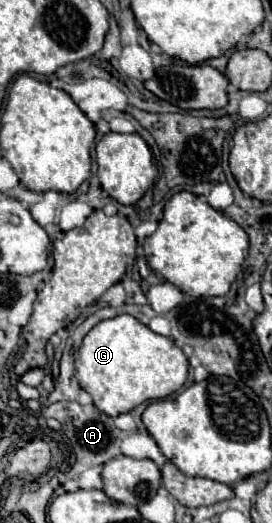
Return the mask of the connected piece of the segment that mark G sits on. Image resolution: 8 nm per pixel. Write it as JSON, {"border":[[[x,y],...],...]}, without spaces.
{"border":[[[120,314],[98,322],[84,338],[76,362],[76,378],[92,396],[98,410],[112,418],[130,412],[148,400],[162,400],[184,386],[188,360],[172,338],[154,334],[146,324],[130,314]]]}

